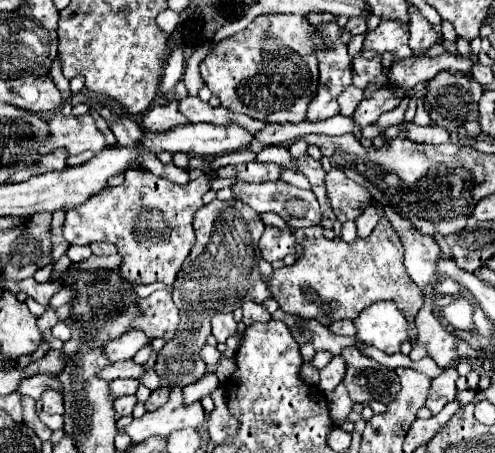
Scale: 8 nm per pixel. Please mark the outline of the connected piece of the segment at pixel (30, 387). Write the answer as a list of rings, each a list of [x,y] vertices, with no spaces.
[[[48,374],[32,376],[32,378],[24,380],[24,384],[20,384],[20,388],[18,388],[20,394],[26,394],[26,396],[30,396],[30,398],[34,398],[34,400],[38,400],[46,390],[56,390],[56,392],[60,392],[60,394],[64,392],[60,380],[54,378],[54,376],[48,376]]]

